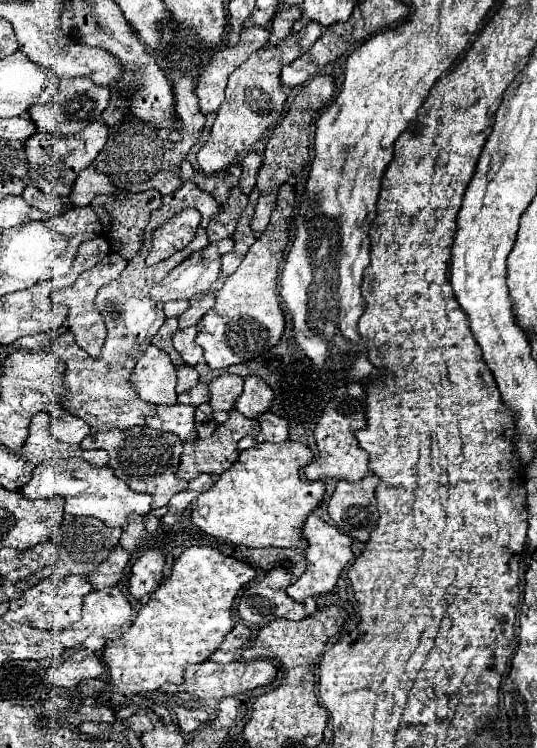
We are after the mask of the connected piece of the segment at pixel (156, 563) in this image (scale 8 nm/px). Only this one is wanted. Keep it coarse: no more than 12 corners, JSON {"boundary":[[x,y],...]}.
{"boundary":[[140,550],[132,564],[130,594],[142,600],[162,582],[164,554]]}

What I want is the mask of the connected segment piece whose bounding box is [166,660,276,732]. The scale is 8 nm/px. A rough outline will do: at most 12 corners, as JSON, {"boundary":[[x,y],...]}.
{"boundary":[[268,660],[186,668],[166,706],[184,732],[214,718],[222,698],[276,678]]}

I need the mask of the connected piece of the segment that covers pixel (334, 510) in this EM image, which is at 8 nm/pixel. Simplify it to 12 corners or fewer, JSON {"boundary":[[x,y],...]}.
{"boundary":[[372,472],[340,480],[328,514],[358,542],[378,524]]}

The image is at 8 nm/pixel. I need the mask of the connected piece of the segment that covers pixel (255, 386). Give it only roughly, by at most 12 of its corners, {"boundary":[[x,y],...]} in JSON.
{"boundary":[[258,376],[244,378],[236,410],[256,418],[272,404],[272,388]]}

